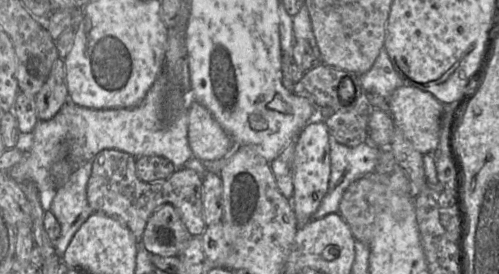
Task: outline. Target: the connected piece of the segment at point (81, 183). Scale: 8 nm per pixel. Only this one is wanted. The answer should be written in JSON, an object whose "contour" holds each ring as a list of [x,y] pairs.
{"contour":[[[92,160],[79,166],[62,186],[57,187],[53,199],[44,204],[44,210],[50,210],[61,226],[60,237],[53,241],[61,258],[75,233],[94,212],[87,200],[91,170]]]}

